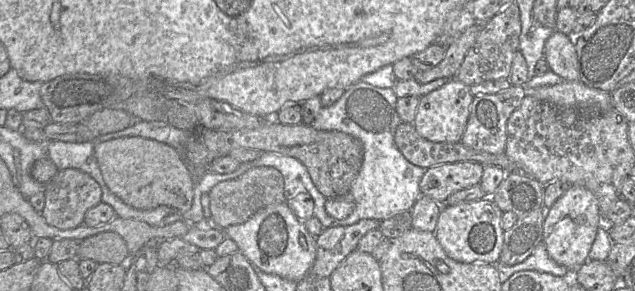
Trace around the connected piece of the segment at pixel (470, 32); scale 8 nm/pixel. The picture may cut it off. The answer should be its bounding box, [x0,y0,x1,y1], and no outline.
[415,25,482,84]

